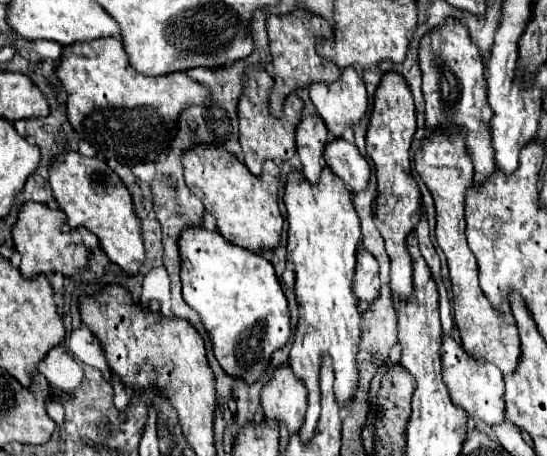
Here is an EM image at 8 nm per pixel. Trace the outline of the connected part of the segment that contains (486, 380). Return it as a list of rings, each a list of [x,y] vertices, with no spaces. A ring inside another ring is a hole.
[[[442,333],[442,375],[446,379],[446,387],[450,391],[452,401],[466,413],[480,417],[482,425],[492,427],[504,421],[504,381],[498,367],[470,357],[470,353],[458,341],[444,333]]]

